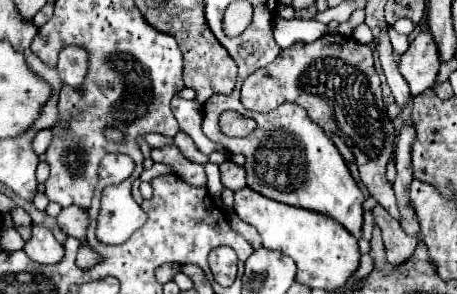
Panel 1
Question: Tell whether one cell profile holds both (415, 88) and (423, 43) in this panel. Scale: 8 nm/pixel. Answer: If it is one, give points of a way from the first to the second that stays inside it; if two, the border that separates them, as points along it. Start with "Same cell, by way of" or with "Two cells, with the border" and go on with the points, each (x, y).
Same cell, by way of (414, 77)

